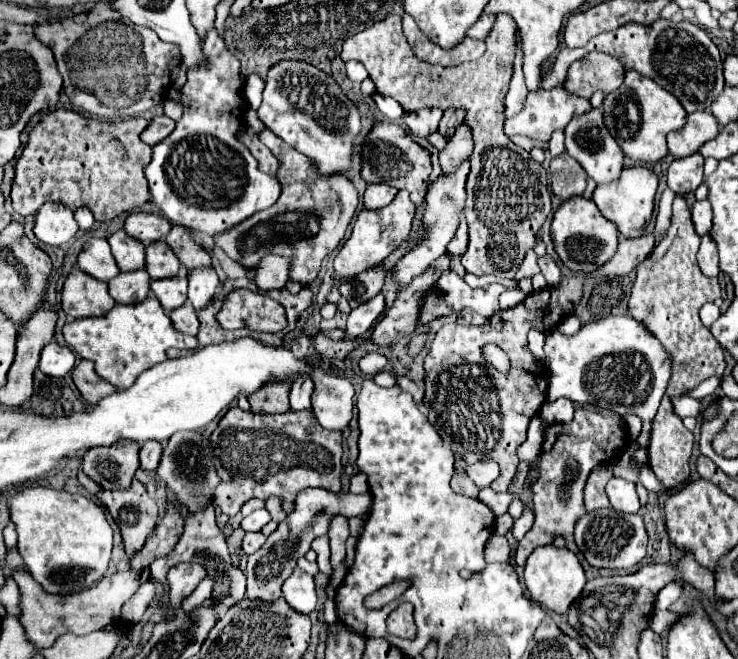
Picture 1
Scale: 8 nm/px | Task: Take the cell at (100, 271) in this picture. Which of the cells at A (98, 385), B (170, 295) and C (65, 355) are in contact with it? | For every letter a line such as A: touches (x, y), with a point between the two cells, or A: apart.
A: apart
B: apart
C: apart

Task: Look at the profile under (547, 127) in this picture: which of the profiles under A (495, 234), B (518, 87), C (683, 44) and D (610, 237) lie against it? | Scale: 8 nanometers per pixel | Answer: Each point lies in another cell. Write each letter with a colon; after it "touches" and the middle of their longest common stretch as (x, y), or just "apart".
A: touches (503, 130)
B: touches (521, 110)
C: touches (551, 88)
D: apart

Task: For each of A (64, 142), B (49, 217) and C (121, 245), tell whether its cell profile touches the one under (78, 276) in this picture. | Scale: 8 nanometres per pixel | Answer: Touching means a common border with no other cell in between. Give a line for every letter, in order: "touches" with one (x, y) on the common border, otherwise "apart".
A: apart
B: apart
C: apart

